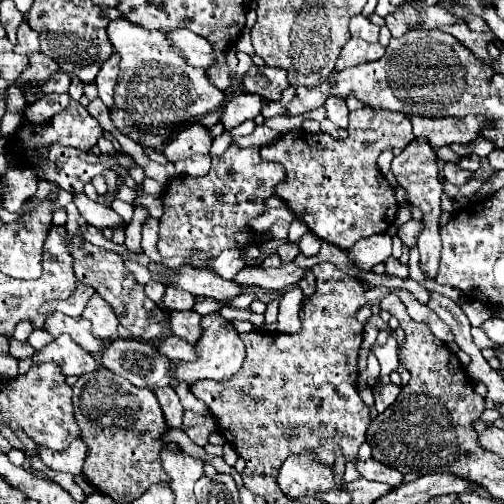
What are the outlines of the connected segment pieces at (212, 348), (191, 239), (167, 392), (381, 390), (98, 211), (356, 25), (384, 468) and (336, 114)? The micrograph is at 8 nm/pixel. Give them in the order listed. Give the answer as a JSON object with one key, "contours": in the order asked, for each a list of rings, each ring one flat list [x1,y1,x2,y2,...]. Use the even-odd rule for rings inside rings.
{"contours":[[[211,313,203,317,203,327,205,327,205,335,201,337,201,343,195,345,199,351,199,359,193,363,179,363,175,367,175,377,179,381,185,381,187,385,193,385,199,379,225,381,231,375,235,375,245,361,245,345,239,339,239,333,235,331,235,327,227,319,223,319,219,313]],[[229,145,223,157,211,161,211,171,205,177,175,177,163,195,165,213,159,219,161,257,187,257,195,249,217,257,225,249,251,247,257,233,249,227,249,221,265,211,263,201,273,195,281,179,285,179,285,169,279,163,263,161,257,147,241,149,235,145]],[[165,387,165,389,157,389,155,395,157,395,159,403,161,403,161,409,163,409,167,425,181,429,181,425,183,425,183,407,179,403,177,393,173,389]],[[393,383,379,385,379,387,373,391,377,411,383,413,387,407,391,407,391,405,395,403,395,399,399,397,399,393,401,393,401,387,399,387,399,385,393,385]],[[73,193,73,203,77,205,79,213,83,215,83,219,97,227,97,229,117,229,119,225,125,227,123,219,111,209,111,207,105,207,103,203,97,203,97,201,91,201,85,197,85,193]],[[355,15,349,19,349,31,353,37,361,37,367,43,377,43,379,39,379,27,369,23,363,15]],[[373,457,367,461,359,461,357,463,357,471,361,473,361,477,371,479,371,481,385,481,391,487,399,487,403,481,403,475,397,473,395,469,391,469,389,465,383,465,379,461,375,461]],[[329,97,325,101,325,109,327,109,327,117,339,125,339,127,347,127,347,115,349,115,349,109,345,105,345,99,341,97]]]}

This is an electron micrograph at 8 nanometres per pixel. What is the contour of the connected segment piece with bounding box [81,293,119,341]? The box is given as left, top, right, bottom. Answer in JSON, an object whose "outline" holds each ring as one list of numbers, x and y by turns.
{"outline":[[97,293,89,299,81,317,89,319,93,323,93,335,97,335,99,339,111,341,117,337,119,319,113,313,113,307,109,303,105,303]]}

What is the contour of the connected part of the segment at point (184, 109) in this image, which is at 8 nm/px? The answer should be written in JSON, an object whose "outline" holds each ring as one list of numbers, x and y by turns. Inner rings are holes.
{"outline":[[119,17,107,25,107,37,121,55,121,79,117,83,111,119,139,145,161,149,181,127,221,107,225,99,223,91,207,81,205,71,191,67,161,31,145,31]]}

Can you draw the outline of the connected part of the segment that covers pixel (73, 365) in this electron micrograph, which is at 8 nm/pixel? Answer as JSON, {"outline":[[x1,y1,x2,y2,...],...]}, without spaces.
{"outline":[[61,335,53,339,47,347,33,353,33,365,41,365,47,361,55,361,63,375,85,375,95,371,99,365,93,355,81,349,69,335]]}

